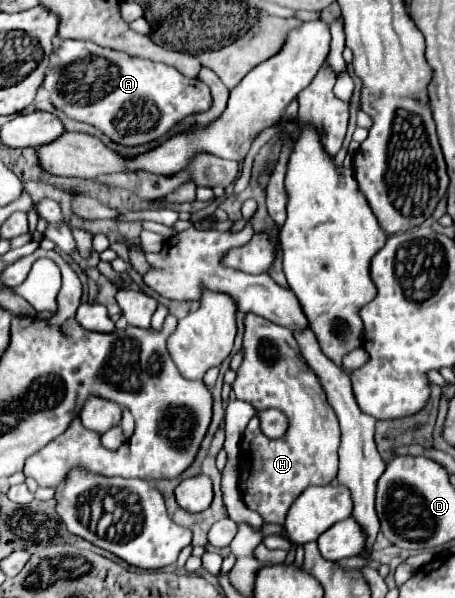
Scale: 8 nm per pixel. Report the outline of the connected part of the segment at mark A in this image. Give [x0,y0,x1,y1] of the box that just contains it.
[43,40,213,146]

